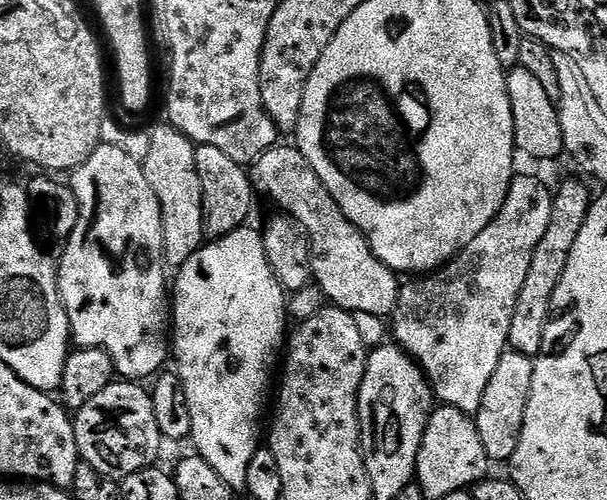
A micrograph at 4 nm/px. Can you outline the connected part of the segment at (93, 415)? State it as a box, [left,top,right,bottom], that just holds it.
[73,381,163,481]

